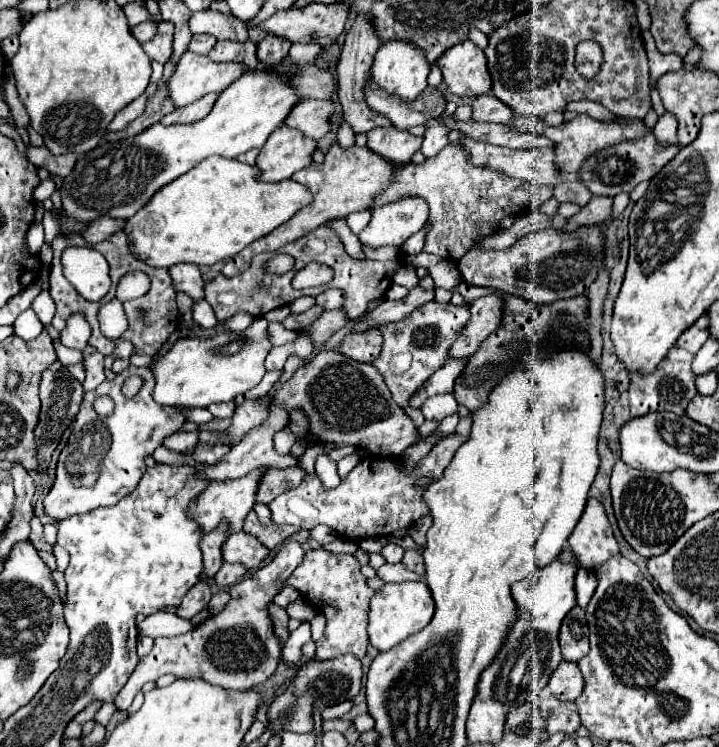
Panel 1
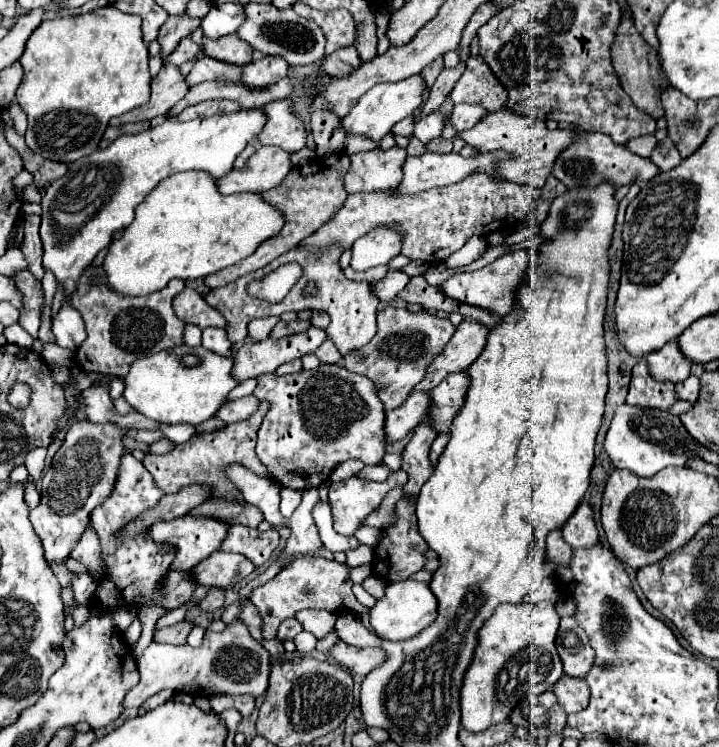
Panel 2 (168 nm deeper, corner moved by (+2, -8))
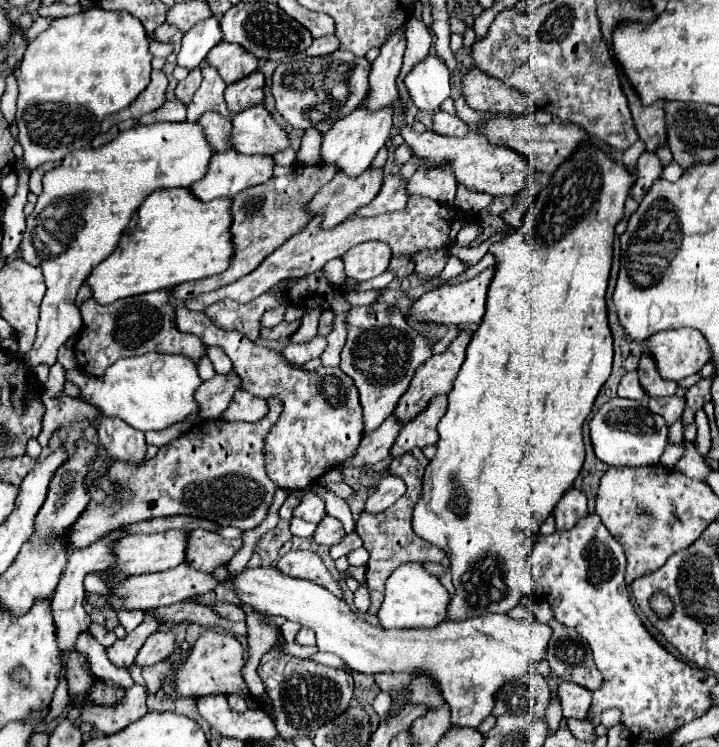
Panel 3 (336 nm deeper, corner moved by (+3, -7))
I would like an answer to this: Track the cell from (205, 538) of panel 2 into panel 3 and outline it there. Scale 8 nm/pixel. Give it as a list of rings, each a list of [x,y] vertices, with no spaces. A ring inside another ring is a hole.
[[[170,530],[164,534],[128,534],[112,546],[112,554],[116,556],[116,572],[124,576],[134,574],[148,574],[148,572],[164,572],[170,568],[176,568],[184,562],[184,548],[186,548],[188,534],[184,530]]]

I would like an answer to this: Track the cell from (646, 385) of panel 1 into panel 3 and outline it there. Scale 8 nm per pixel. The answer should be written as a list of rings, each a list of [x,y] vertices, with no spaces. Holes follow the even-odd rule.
[[[636,372],[624,374],[624,378],[620,380],[620,386],[618,386],[618,396],[620,398],[632,398],[632,400],[644,400],[646,398],[646,392],[642,390],[642,386],[638,382]]]

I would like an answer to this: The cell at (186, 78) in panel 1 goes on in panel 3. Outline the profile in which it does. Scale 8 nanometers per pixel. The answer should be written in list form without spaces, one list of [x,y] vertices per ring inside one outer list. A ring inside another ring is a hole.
[[[152,70],[152,82],[148,84],[148,88],[128,108],[124,108],[124,112],[116,112],[116,114],[108,116],[102,124],[102,132],[108,132],[114,124],[118,124],[122,120],[140,118],[142,114],[148,114],[148,112],[154,112],[156,108],[160,108],[166,98],[166,88],[168,88],[168,80],[166,80],[164,72]]]

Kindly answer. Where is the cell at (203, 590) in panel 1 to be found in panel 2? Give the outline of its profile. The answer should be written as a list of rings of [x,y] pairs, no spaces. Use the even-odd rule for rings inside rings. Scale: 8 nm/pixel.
[[[183,619],[181,623],[175,623],[171,627],[165,627],[161,629],[157,635],[155,635],[155,641],[157,643],[171,643],[171,645],[183,645],[187,635],[191,633],[191,629],[195,627],[195,623],[191,623],[189,619]]]

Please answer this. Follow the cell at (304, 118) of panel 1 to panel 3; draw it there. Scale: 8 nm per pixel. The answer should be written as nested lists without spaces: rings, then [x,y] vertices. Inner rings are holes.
[[[262,104],[234,114],[228,142],[240,154],[266,156],[272,156],[290,144],[288,134],[272,120],[270,112]]]

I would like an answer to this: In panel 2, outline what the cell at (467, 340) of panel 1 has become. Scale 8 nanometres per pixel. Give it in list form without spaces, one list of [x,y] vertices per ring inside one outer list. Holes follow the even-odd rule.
[[[463,319],[451,337],[451,341],[445,345],[441,355],[429,365],[425,379],[415,387],[421,391],[437,387],[447,375],[457,373],[467,369],[485,349],[489,327],[473,321],[473,319]]]

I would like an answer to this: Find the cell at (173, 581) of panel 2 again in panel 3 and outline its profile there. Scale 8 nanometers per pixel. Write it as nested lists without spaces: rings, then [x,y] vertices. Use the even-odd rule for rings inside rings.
[[[146,616],[144,622],[132,630],[124,640],[116,640],[112,648],[108,648],[108,660],[116,666],[116,668],[130,668],[134,662],[134,656],[138,654],[142,642],[154,634],[158,630],[160,622],[156,622],[152,616]]]

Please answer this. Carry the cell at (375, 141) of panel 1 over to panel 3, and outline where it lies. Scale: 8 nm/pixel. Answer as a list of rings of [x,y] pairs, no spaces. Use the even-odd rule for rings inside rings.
[[[366,170],[356,178],[348,178],[342,172],[334,176],[320,192],[310,200],[308,212],[322,216],[320,228],[332,228],[344,222],[358,208],[366,206],[382,186],[382,170]]]

